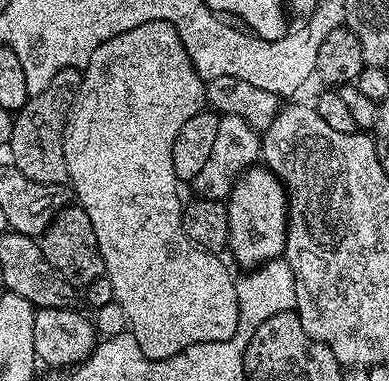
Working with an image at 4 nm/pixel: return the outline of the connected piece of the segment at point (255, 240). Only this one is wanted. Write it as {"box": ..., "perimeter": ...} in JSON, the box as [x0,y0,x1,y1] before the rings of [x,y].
{"box":[225,167,290,271],"perimeter":[[[265,167],[247,168],[234,182],[225,206],[230,228],[228,253],[243,265],[243,270],[253,271],[270,261],[279,260],[285,254],[290,206],[286,200],[286,188],[272,170]]]}

